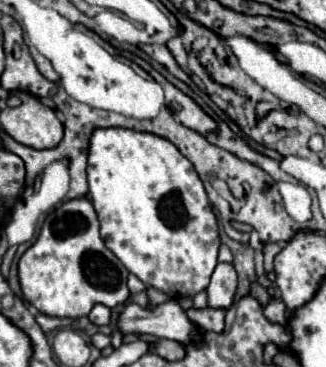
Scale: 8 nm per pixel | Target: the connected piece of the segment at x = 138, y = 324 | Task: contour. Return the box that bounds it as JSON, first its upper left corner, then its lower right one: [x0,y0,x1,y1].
[116,300,194,344]

